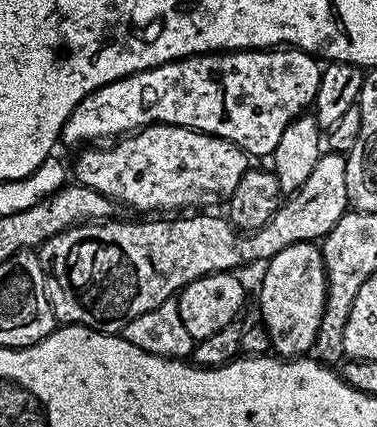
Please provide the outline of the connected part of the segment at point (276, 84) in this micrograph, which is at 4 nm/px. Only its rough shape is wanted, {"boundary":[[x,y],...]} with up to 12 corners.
{"boundary":[[295,48],[178,58],[87,94],[62,142],[170,124],[271,156],[316,99]]}

